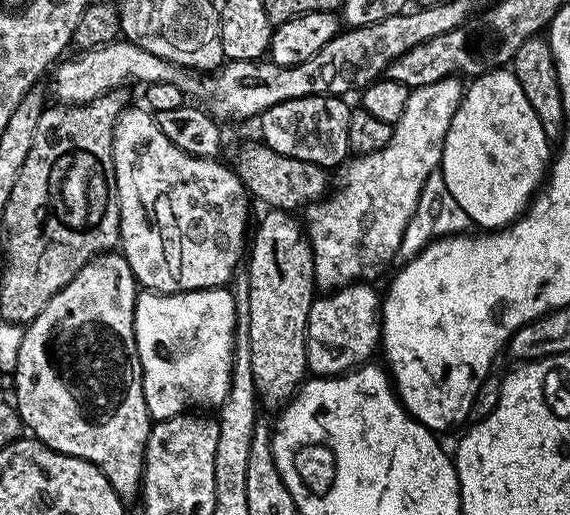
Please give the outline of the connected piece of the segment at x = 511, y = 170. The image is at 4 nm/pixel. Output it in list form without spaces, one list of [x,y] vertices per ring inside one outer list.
[[[506,67],[494,69],[491,73],[473,78],[465,86],[462,101],[458,104],[456,115],[452,115],[452,123],[444,139],[440,172],[456,203],[464,207],[464,215],[468,215],[479,230],[504,229],[517,221],[545,182],[551,161],[552,143],[546,137],[540,119],[536,119],[536,111],[532,111],[513,71]]]

